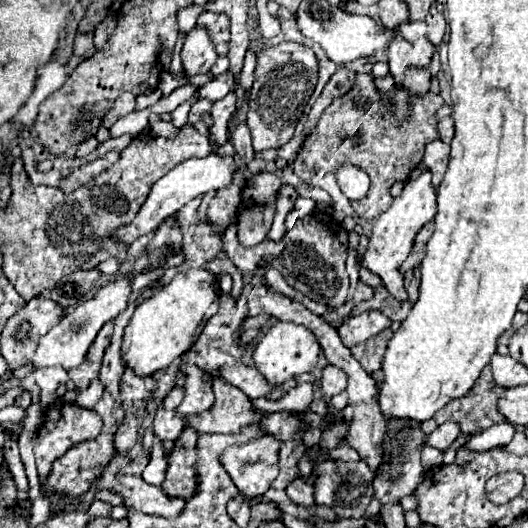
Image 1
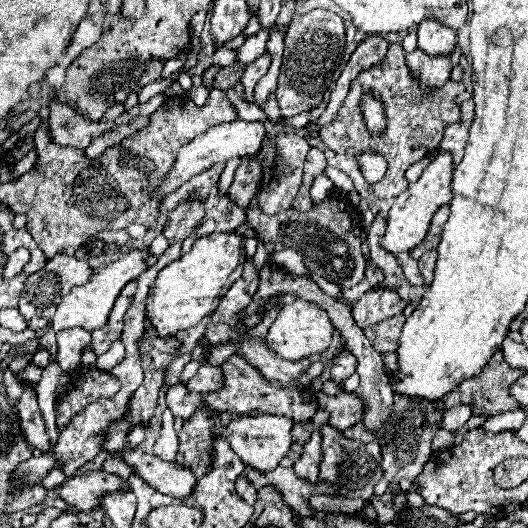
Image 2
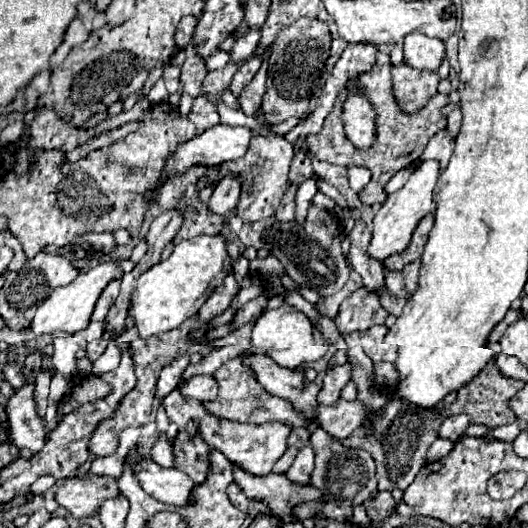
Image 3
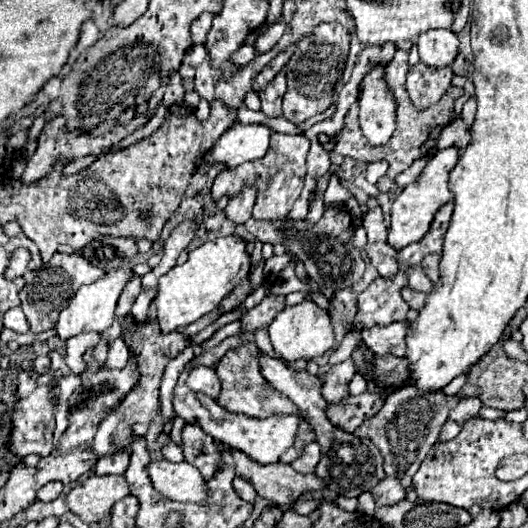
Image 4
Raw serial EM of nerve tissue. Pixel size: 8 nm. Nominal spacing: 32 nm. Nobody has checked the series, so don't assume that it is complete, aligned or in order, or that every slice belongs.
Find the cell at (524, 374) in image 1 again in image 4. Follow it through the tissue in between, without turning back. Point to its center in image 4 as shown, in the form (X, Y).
(514, 350)

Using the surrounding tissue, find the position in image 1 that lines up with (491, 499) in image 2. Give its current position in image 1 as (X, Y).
(484, 514)

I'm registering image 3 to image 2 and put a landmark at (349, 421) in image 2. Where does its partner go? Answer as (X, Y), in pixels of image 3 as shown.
(343, 430)

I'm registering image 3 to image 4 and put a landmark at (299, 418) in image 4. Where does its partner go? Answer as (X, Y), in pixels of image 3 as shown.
(294, 425)

